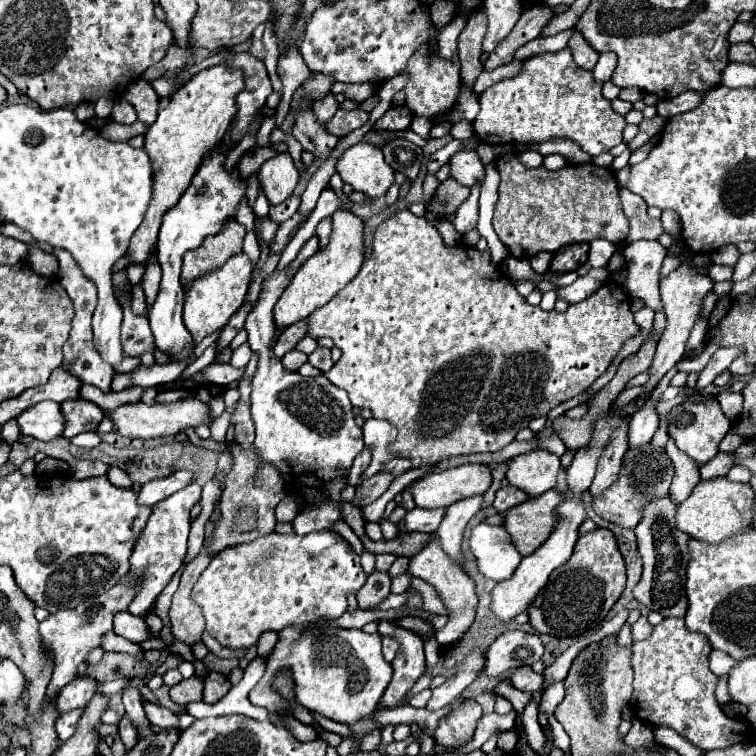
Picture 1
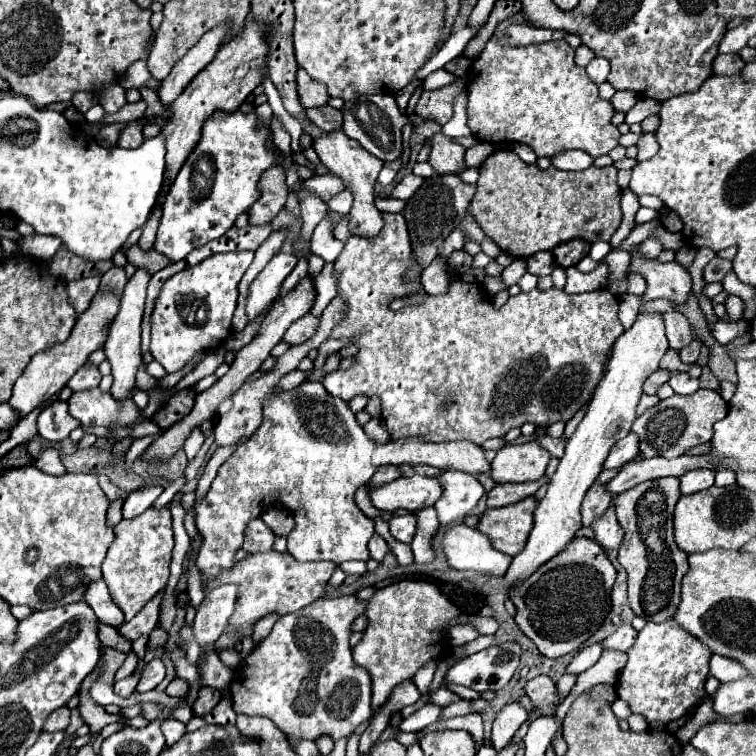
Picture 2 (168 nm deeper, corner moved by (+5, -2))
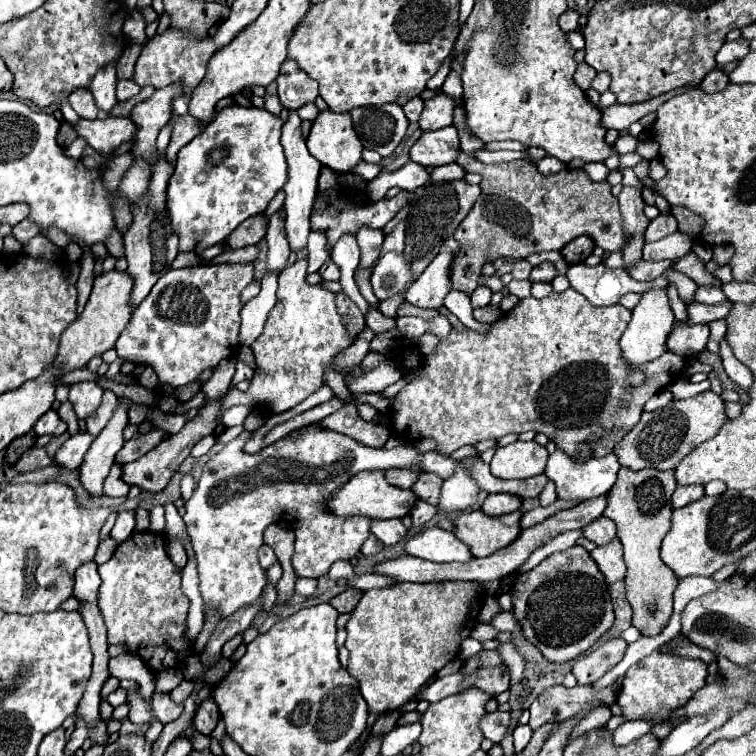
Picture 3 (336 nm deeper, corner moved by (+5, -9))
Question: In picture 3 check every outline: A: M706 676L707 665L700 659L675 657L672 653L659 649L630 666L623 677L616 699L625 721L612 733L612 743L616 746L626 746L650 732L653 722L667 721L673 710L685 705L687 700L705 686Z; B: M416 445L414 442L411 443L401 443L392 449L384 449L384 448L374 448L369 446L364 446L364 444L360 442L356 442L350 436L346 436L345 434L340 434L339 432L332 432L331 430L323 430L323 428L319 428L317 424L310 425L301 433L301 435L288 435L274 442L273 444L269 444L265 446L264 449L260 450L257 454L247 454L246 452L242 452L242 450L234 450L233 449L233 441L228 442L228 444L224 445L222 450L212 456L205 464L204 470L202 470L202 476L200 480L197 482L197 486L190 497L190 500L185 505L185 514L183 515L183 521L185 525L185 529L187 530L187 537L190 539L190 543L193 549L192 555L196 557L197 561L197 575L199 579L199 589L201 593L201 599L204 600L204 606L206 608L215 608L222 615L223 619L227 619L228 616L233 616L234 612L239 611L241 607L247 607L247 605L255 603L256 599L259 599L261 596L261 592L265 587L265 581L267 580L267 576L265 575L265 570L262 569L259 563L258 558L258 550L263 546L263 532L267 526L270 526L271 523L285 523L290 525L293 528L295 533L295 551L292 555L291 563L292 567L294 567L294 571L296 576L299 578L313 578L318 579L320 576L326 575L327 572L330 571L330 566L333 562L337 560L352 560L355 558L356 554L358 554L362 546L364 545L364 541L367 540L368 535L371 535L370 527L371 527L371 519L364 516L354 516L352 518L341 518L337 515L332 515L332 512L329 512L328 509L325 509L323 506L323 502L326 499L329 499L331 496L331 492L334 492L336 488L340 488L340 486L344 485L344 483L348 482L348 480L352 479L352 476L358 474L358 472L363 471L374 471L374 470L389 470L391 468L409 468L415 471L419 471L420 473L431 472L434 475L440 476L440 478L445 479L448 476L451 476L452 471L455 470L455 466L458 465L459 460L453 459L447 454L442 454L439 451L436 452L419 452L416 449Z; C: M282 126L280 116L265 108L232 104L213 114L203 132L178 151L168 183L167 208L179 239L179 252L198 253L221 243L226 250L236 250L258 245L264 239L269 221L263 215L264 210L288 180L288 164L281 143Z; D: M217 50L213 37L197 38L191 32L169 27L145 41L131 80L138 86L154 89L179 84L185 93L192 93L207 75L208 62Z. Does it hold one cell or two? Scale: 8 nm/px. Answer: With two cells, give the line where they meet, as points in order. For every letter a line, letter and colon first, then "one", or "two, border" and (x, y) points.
A: two, border (625, 719), (645, 718), (652, 722)
B: one
C: two, border (262, 214), (259, 213), (245, 219), (223, 242)
D: one

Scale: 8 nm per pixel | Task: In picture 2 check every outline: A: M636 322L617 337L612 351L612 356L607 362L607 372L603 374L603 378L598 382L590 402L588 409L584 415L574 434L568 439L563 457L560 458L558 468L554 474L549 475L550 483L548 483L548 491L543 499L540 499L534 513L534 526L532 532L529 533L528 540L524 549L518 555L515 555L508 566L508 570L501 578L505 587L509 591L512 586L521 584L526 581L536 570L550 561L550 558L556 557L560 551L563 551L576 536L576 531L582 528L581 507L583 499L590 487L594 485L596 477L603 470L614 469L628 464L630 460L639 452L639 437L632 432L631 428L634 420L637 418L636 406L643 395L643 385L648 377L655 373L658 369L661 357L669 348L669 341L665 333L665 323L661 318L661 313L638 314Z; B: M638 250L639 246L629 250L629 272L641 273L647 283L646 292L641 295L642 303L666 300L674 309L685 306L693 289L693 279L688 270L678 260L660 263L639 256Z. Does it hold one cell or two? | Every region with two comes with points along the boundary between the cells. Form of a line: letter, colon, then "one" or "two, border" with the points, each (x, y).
A: two, border (630, 429), (609, 450), (603, 460), (604, 469)
B: one

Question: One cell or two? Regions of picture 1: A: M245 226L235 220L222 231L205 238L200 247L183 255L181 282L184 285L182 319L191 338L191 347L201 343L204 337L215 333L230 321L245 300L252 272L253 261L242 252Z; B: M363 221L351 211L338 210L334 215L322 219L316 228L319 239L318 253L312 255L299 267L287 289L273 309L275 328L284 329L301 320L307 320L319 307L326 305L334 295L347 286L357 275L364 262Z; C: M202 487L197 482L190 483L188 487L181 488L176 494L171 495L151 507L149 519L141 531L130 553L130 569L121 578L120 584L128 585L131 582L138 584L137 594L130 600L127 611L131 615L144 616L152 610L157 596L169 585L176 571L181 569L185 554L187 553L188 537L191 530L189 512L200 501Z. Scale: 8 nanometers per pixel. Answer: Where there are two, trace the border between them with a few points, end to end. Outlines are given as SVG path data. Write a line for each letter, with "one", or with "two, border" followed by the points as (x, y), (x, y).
A: two, border (242, 252), (231, 255), (219, 266), (194, 277), (184, 286)
B: two, border (332, 217), (329, 240), (324, 247), (318, 250)
C: one

